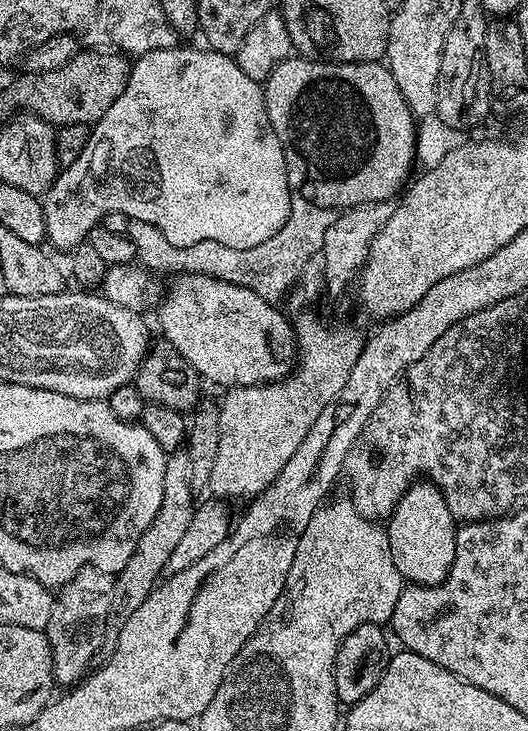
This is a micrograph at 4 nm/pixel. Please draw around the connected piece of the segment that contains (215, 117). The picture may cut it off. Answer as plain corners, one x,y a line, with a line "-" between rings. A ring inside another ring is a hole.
207,47
200,48
167,48
166,50
150,50
144,56
135,57
132,64
132,73
128,75
126,90
118,94
114,106
102,114
102,118
91,125
86,146
82,146
82,154
74,158
57,175
52,187
44,193
42,203
44,206
44,222
46,224
46,240
56,248
71,250
80,243
87,241
90,229
97,227
106,214
126,214
129,221
136,221
140,225
157,227
166,236
170,246
192,246
203,239
222,242
224,246
233,247
234,250
246,250
247,247
258,245
258,242
270,238
280,230
287,215
290,214
291,198
294,195
288,186
286,174
286,158
282,154
282,142
278,142
278,134
270,126
270,118
266,114
264,89
261,81
246,78
237,66
232,56
224,56
220,52
213,52

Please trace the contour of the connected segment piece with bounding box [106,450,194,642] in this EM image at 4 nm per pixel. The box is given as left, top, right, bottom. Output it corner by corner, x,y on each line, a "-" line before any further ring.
177,450
164,461
164,473
162,474
162,496
158,512
154,514
154,520
138,538
134,554
130,554
130,562
121,572
115,573
112,581
112,597
110,598
110,614
106,618
106,637
115,642
126,618
146,602
146,598
157,587
160,571
163,573
168,567
168,559
178,546
182,534
186,534
186,526
190,526
190,518
194,511
194,493
190,486
190,458
187,451

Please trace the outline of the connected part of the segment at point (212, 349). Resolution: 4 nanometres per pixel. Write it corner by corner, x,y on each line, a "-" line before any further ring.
198,273
180,274
175,277
177,280
168,288
168,293
159,301
160,304
160,328
164,331
163,339
167,343
174,346
174,350
178,350
178,354
182,354
182,358
186,358
186,362
190,362
190,366
194,366
194,370
205,381
208,380
212,384
221,384
221,389
245,388
246,386
254,386
255,384
272,384
275,380
283,380
285,376
291,373
297,359
298,349
296,347
296,334
290,320
287,320
282,313
279,312
277,305
271,300
263,300
253,289
247,288
242,284
235,284
228,279
215,275
200,275

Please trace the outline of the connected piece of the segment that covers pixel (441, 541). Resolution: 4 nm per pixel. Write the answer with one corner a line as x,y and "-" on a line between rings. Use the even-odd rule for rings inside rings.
413,482
402,494
392,515
387,517
386,531
394,566
408,584
441,584
450,574
456,549
458,522
450,514
439,488
431,482

